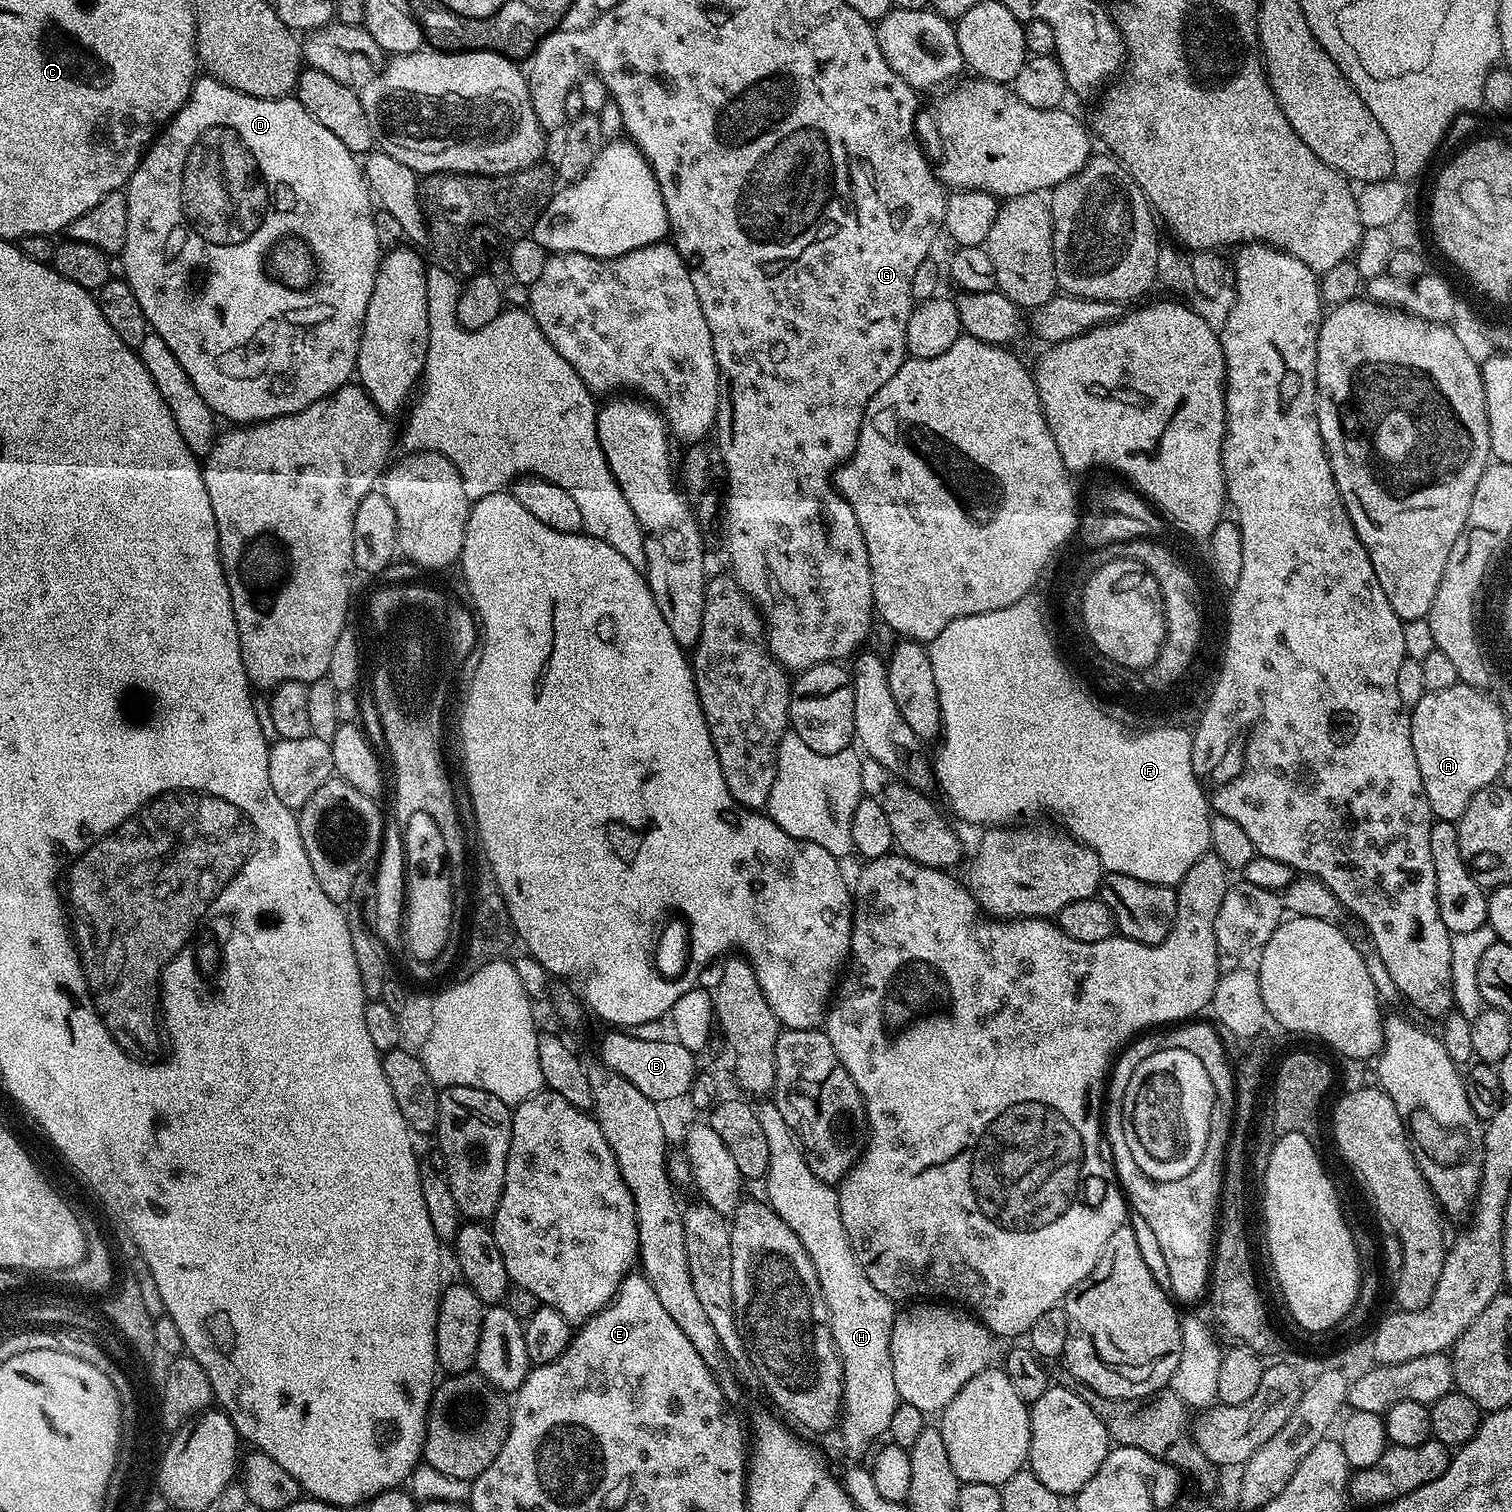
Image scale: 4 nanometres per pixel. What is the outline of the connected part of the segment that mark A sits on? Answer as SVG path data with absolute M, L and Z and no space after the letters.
M1459 682L1449 686L1447 690L1425 692L1423 698L1410 710L1410 715L1414 758L1418 758L1418 774L1422 774L1422 786L1426 790L1426 798L1430 802L1433 817L1436 820L1459 821L1466 806L1470 806L1470 798L1474 798L1478 790L1495 785L1500 779L1500 771L1509 763L1510 720L1491 695Z

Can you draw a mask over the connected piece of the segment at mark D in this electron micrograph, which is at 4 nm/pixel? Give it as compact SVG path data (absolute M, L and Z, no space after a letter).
M209 74L201 75L192 85L192 93L189 94L188 101L177 110L175 116L168 121L166 127L159 133L155 143L140 159L140 165L128 179L126 195L128 198L128 219L126 221L126 246L122 253L122 259L124 259L123 279L128 281L130 290L134 290L134 298L138 298L138 306L142 306L142 314L146 314L149 329L157 332L162 338L162 342L166 342L166 346L170 346L170 351L173 352L174 358L178 358L182 370L186 370L190 382L194 382L194 390L198 390L198 394L202 394L206 406L210 406L210 410L216 413L221 421L232 420L228 422L236 426L243 426L255 424L262 420L273 420L279 416L289 416L295 412L306 410L314 402L323 400L325 396L332 395L343 384L349 383L353 379L356 371L356 359L358 358L358 346L362 338L362 326L366 318L366 306L370 306L370 294L374 294L374 278L382 259L380 232L376 229L375 218L372 217L374 196L369 189L357 153L346 150L346 146L342 146L342 141L335 134L330 134L330 130L326 130L326 126L322 126L322 122L314 119L295 98L267 100L266 98L250 97L228 85L224 85L223 82L216 80Z

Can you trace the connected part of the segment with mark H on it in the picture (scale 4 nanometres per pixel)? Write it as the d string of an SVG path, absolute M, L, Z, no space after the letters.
M764 1102L768 1104L759 1105L756 1108L758 1114L758 1122L762 1122L762 1131L766 1134L766 1143L770 1150L770 1166L766 1177L766 1185L768 1184L767 1203L771 1204L772 1209L778 1214L778 1218L782 1218L782 1222L786 1222L786 1226L790 1226L790 1230L794 1230L794 1234L798 1234L798 1242L802 1242L802 1246L806 1246L806 1254L810 1254L810 1262L814 1262L814 1274L818 1274L818 1286L822 1286L822 1298L828 1303L828 1321L832 1327L832 1337L834 1338L834 1346L840 1355L842 1362L842 1370L844 1371L844 1398L842 1401L842 1415L838 1420L838 1433L840 1432L840 1440L844 1443L844 1452L849 1456L849 1461L856 1462L861 1458L867 1457L870 1449L877 1443L875 1442L879 1436L883 1437L890 1426L890 1418L894 1414L896 1407L901 1404L901 1398L898 1390L894 1386L894 1366L890 1362L890 1334L892 1333L892 1324L896 1320L897 1309L894 1307L893 1301L887 1296L883 1296L874 1286L874 1282L870 1282L870 1278L866 1278L866 1274L862 1270L862 1266L858 1262L858 1258L854 1254L854 1250L850 1246L850 1238L846 1226L842 1226L842 1214L840 1213L840 1194L833 1185L822 1182L814 1174L814 1170L810 1170L810 1166L804 1157L804 1150L800 1147L800 1142L796 1135L792 1133L792 1128L786 1126L786 1118L782 1118L782 1114L776 1109L775 1103Z

